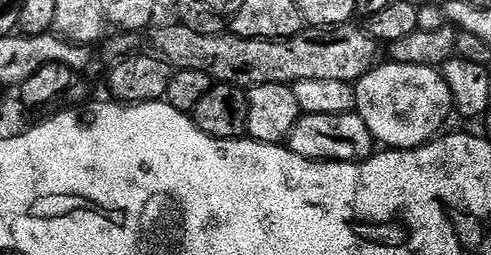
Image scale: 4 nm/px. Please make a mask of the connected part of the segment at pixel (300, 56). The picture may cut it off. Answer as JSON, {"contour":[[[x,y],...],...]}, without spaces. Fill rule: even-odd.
{"contour":[[[172,22],[168,28],[159,28],[152,34],[151,44],[172,69],[201,70],[201,74],[209,74],[212,81],[238,88],[250,90],[262,84],[294,86],[306,80],[354,85],[376,67],[381,51],[379,41],[369,35],[366,27],[355,27],[354,23],[338,24],[335,28],[308,27],[288,40],[254,40],[234,34],[197,34],[189,30],[189,26]]]}

